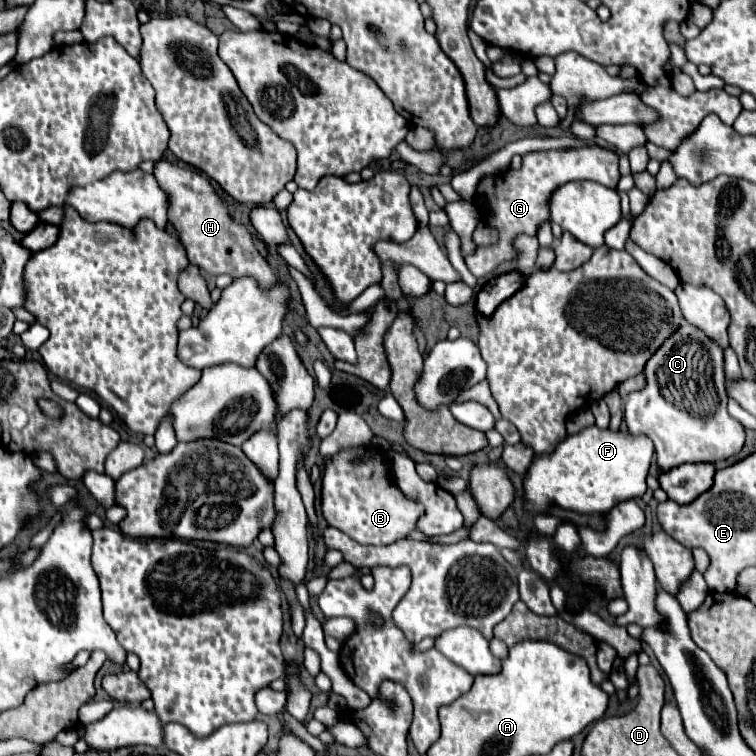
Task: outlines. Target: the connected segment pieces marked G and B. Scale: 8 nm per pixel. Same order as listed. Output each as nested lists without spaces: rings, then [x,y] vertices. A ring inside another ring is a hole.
[[[584,147],[572,151],[546,151],[546,153],[528,153],[522,157],[522,167],[508,167],[496,175],[484,175],[476,187],[476,209],[484,215],[484,223],[498,231],[498,241],[494,245],[478,245],[472,255],[466,257],[470,273],[480,279],[490,275],[498,265],[510,263],[516,259],[514,239],[518,235],[536,237],[542,223],[550,219],[550,195],[568,181],[596,181],[600,185],[616,189],[620,179],[618,155],[602,147]]]
[[[368,447],[368,449],[356,449],[356,451],[342,451],[334,455],[334,459],[326,465],[324,477],[322,477],[322,513],[332,527],[340,529],[342,533],[346,533],[348,537],[352,537],[362,545],[388,545],[412,533],[416,529],[416,521],[424,511],[422,511],[422,505],[404,497],[400,489],[394,485],[390,477],[390,463],[384,459],[384,455],[374,447]],[[356,457],[364,457],[364,461],[354,463]]]

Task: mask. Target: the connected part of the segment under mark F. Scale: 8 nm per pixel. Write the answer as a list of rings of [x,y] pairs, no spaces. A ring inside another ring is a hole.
[[[590,425],[576,435],[566,437],[550,455],[538,455],[524,479],[524,495],[526,495],[526,511],[532,513],[546,513],[548,507],[558,503],[562,509],[570,509],[576,513],[608,513],[614,505],[642,497],[646,493],[646,477],[654,457],[654,443],[646,435],[632,435],[612,429],[600,429]]]

